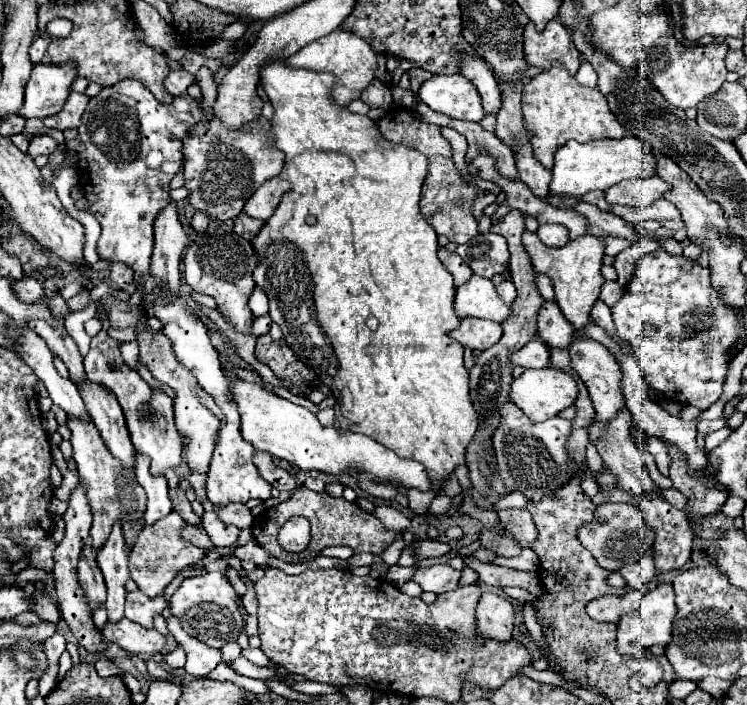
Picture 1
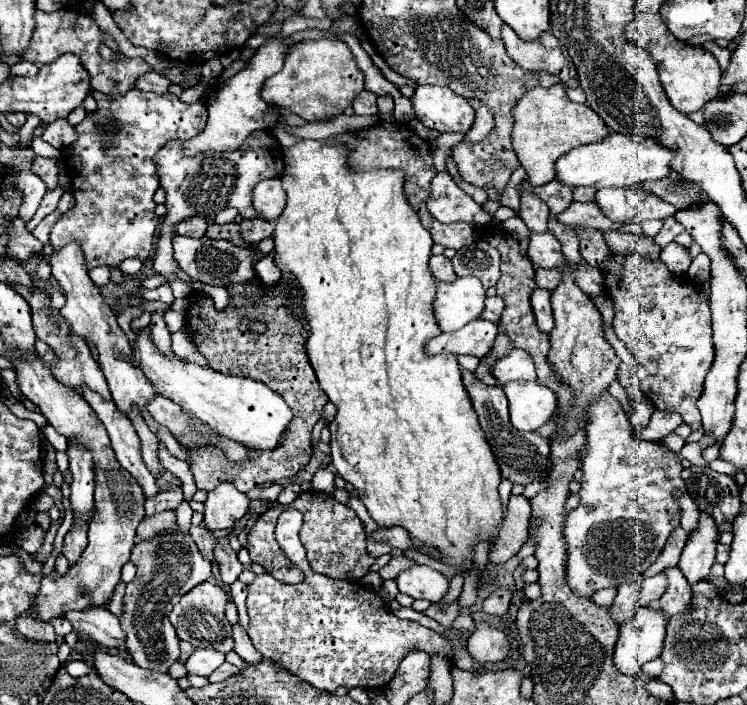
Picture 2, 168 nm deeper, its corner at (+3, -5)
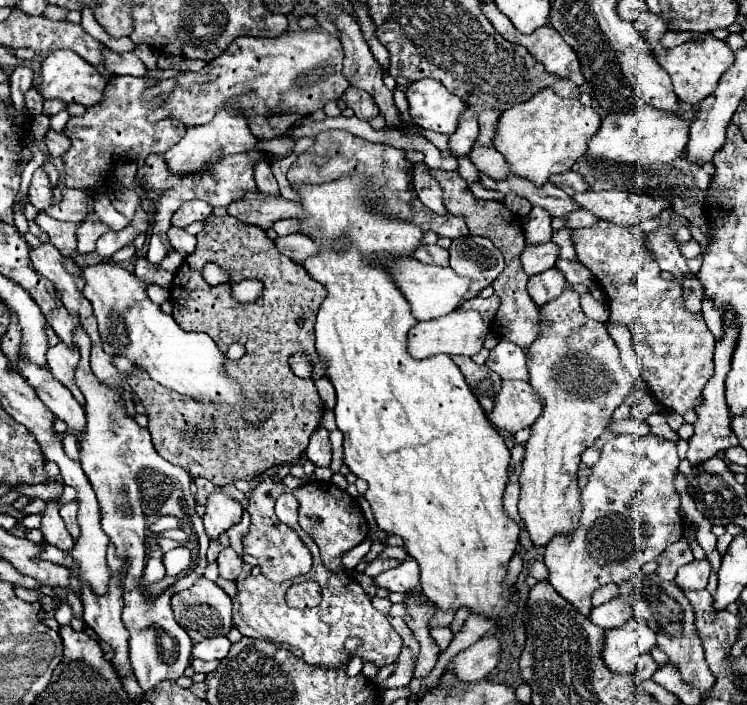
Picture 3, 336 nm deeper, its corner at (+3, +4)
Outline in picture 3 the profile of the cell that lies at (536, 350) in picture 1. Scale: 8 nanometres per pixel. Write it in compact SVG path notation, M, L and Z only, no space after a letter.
M501 340L487 358L487 368L497 372L503 380L527 380L527 352L507 340Z

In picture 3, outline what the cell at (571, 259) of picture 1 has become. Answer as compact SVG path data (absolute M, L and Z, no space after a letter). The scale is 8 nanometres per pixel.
M567 286L559 298L539 308L541 332L527 350L529 384L545 400L545 410L531 426L525 462L519 476L519 514L535 546L545 546L555 534L569 534L579 520L577 468L581 454L607 428L613 410L625 402L633 378L619 358L619 348L603 322L583 314L579 294Z

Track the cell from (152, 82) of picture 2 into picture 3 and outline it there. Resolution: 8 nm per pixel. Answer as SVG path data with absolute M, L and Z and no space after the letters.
M105 50L105 66L117 74L117 76L145 76L147 74L147 66L131 52L123 52L123 54L115 54L111 50Z

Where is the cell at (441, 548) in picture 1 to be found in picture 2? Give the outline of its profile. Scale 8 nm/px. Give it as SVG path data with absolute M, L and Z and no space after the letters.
M405 555L393 557L385 567L379 569L379 575L381 575L383 579L395 579L403 569L407 569L407 567L411 567L411 565L415 565L415 563L409 561Z

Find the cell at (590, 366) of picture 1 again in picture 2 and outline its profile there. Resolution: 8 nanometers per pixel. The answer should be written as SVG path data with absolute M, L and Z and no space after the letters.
M603 393L599 399L595 399L595 403L591 403L589 423L585 429L589 453L581 463L583 481L577 493L579 507L569 511L563 527L563 539L567 545L567 585L579 597L591 597L599 589L631 583L649 565L655 563L665 547L665 541L681 519L681 507L673 497L673 489L685 489L685 481L681 479L683 467L679 453L669 451L659 442L635 441L633 425L613 395Z

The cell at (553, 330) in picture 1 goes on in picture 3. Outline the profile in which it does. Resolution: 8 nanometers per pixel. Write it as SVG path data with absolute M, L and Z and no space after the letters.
M551 268L541 274L531 276L529 284L527 284L527 292L537 306L543 306L543 304L555 300L563 292L563 286L567 286L563 274L557 268Z

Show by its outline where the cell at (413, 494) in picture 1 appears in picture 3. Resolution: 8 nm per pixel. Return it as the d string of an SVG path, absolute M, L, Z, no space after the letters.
M365 174L345 176L339 180L327 182L327 184L293 184L293 190L299 194L299 198L301 198L299 204L303 208L303 218L299 220L299 234L309 236L319 248L319 252L313 258L307 258L303 262L303 268L311 274L311 278L315 278L317 282L321 282L327 288L327 298L323 300L323 304L317 312L315 350L317 350L319 358L325 362L325 376L329 378L329 382L333 384L333 388L337 392L335 420L337 420L337 428L345 436L345 442L343 442L345 466L357 478L363 478L369 484L369 490L365 492L365 500L371 504L371 510L375 514L379 528L383 528L387 534L401 536L405 540L405 548L407 548L409 556L413 556L419 562L419 566L421 566L421 588L423 588L425 598L429 598L441 610L467 606L473 612L479 612L485 616L495 616L495 618L499 618L501 624L507 624L507 620L511 618L511 614L515 612L515 606L517 606L517 590L503 592L503 578L507 572L507 564L509 564L509 560L517 548L517 542L519 542L519 526L511 518L507 518L507 514L503 510L503 492L505 492L505 486L509 482L509 476L507 476L509 450L507 450L503 438L499 436L499 432L487 420L483 408L479 406L477 398L469 390L463 374L459 372L459 368L455 366L455 362L451 360L449 354L437 354L437 356L431 356L425 360L415 360L407 352L407 330L413 328L417 324L417 320L413 318L413 314L409 310L409 302L403 298L403 292L397 288L389 266L377 264L375 260L367 260L367 256L369 258L387 256L393 260L395 258L411 258L413 252L421 246L423 228L415 226L413 222L407 222L407 220L397 220L397 218L385 216L383 212L371 208L369 202L365 200L365 188L367 186L369 186L369 178Z

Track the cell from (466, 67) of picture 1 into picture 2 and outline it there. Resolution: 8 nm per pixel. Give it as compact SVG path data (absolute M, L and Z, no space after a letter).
M471 99L471 107L475 109L475 123L473 127L465 133L465 139L467 143L479 143L495 125L493 121L493 115L487 111L487 107L483 107L483 103L477 103L477 99Z

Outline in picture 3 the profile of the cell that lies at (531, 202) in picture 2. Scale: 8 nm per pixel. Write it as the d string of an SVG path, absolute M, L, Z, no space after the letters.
M533 206L529 212L529 222L525 224L527 244L543 244L551 240L551 214L545 208Z

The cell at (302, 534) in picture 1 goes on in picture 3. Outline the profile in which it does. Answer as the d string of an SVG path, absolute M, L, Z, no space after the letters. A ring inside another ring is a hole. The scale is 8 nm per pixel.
M281 494L275 504L275 514L281 522L285 522L289 528L293 528L299 538L305 542L305 546L313 554L313 568L305 574L295 578L293 582L281 582L275 584L263 574L249 574L243 582L237 584L237 602L235 602L235 616L233 624L243 636L257 638L257 640L271 640L277 646L283 646L291 650L297 658L311 666L323 666L323 668L341 668L351 662L351 658L359 656L363 664L373 662L375 666L383 668L385 664L391 664L397 660L401 652L401 636L393 630L393 626L387 622L387 618L377 612L371 604L371 598L365 594L365 590L359 586L359 582L351 580L347 574L333 574L329 572L319 558L319 548L313 542L309 534L305 534L297 524L297 508L299 502L293 494ZM305 580L315 580L321 586L323 600L319 606L311 610L295 610L285 604L285 592L291 584L299 584ZM359 638L361 646L355 652L345 650L345 640Z

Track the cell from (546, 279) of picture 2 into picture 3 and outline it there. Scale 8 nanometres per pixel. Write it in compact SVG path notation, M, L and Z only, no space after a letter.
M559 260L555 264L555 268L559 268L565 276L565 280L569 284L585 284L585 286L593 286L595 284L595 278L593 274L581 264L581 262L569 262L569 260Z

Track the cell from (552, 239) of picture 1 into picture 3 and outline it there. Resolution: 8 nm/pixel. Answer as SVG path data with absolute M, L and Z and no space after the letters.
M543 242L539 246L525 246L521 254L521 266L529 276L535 276L539 272L545 272L555 266L555 260L559 258L559 246L555 242Z

